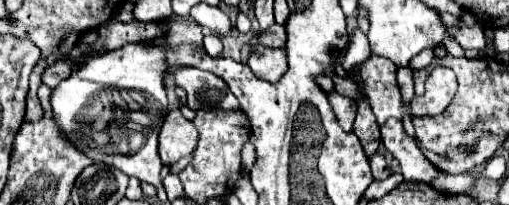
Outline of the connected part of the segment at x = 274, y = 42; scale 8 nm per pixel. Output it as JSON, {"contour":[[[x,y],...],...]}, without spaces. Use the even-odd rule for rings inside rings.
{"contour":[[[273,24],[273,28],[261,32],[257,36],[257,42],[267,48],[283,48],[285,44],[285,28],[281,24]]]}

